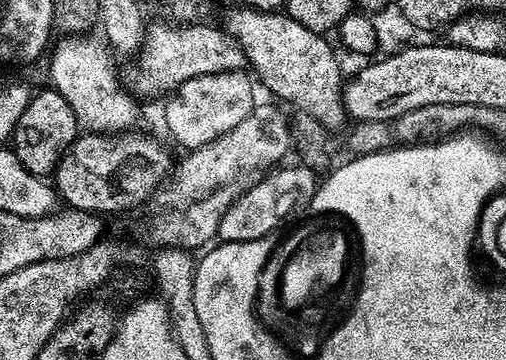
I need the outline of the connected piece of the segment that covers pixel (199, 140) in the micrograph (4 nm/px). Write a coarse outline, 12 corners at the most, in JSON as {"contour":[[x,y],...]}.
{"contour":[[249,72],[194,77],[164,123],[185,148],[230,133],[254,106]]}

